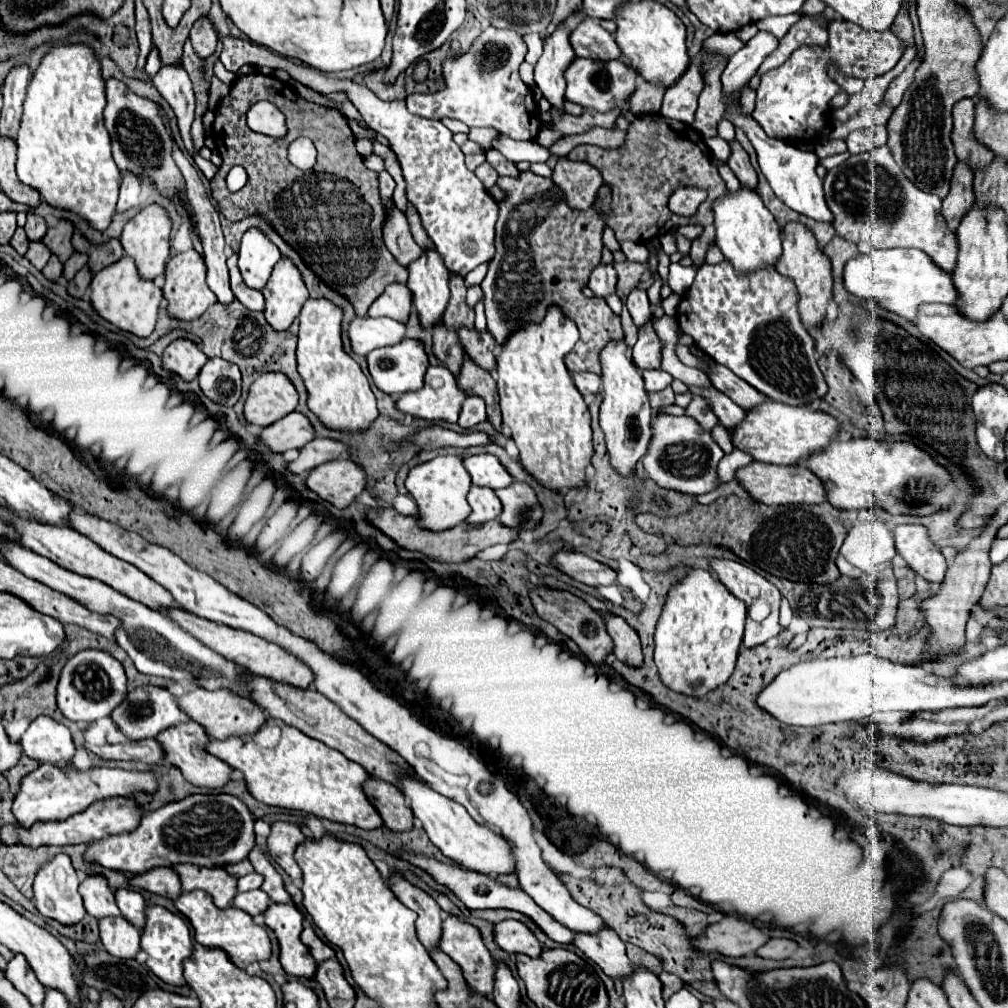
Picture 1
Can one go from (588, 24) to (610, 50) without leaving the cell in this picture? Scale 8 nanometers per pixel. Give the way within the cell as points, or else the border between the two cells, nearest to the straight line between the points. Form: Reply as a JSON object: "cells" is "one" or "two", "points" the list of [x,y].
{"cells":"one","points":[[604,37]]}

